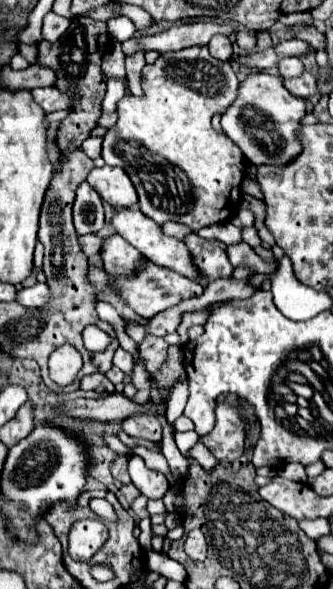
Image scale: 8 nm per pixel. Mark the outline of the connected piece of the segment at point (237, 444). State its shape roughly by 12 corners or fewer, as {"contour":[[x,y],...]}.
{"contour":[[216,404],[216,424],[200,442],[218,462],[244,454],[246,420]]}

